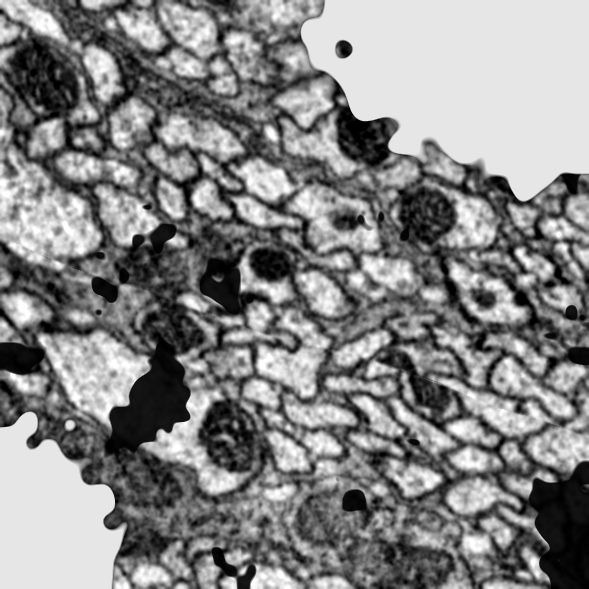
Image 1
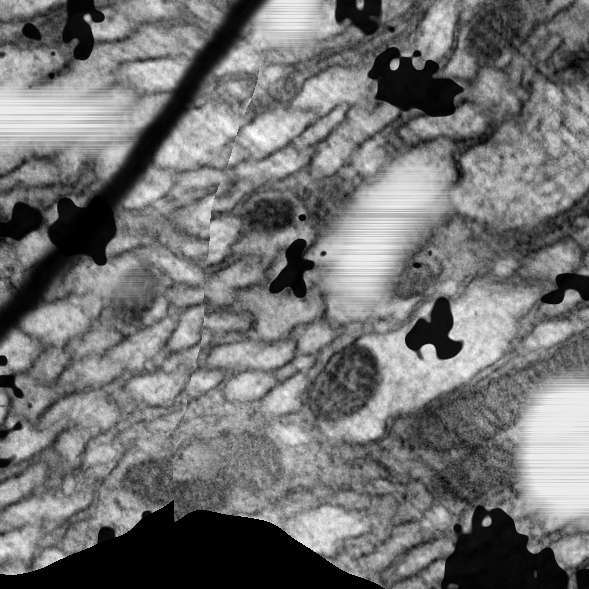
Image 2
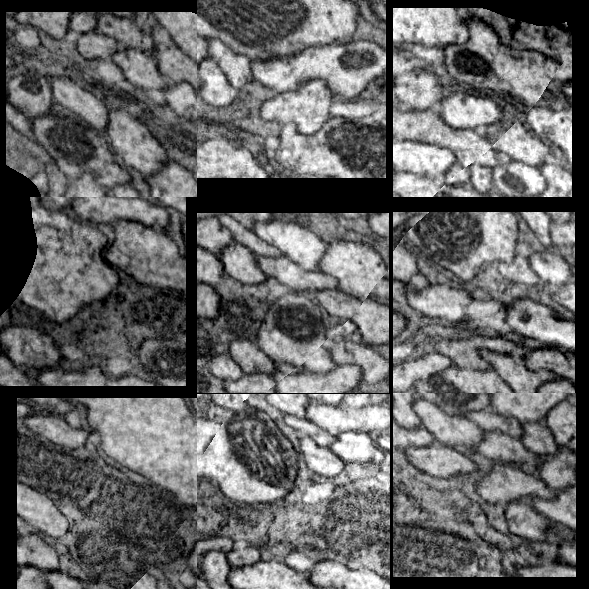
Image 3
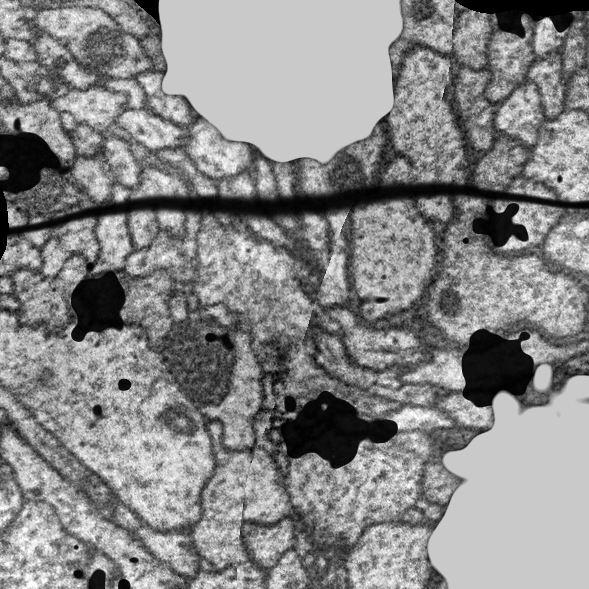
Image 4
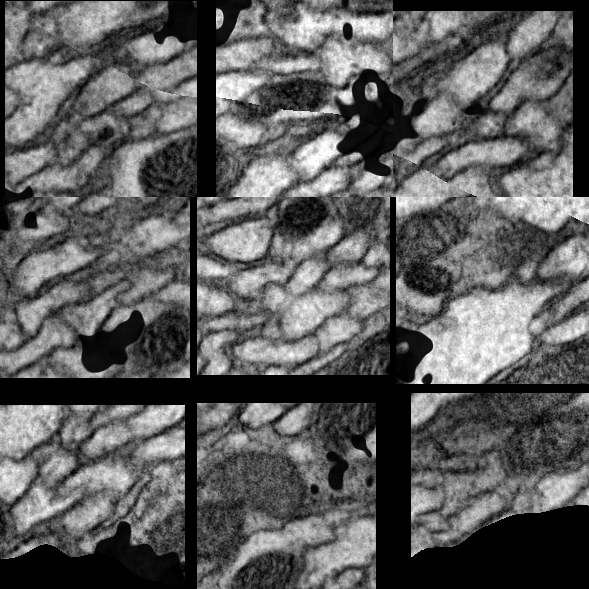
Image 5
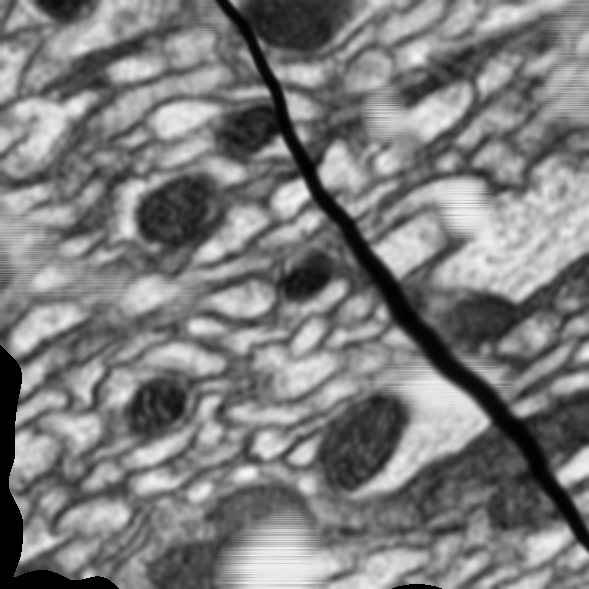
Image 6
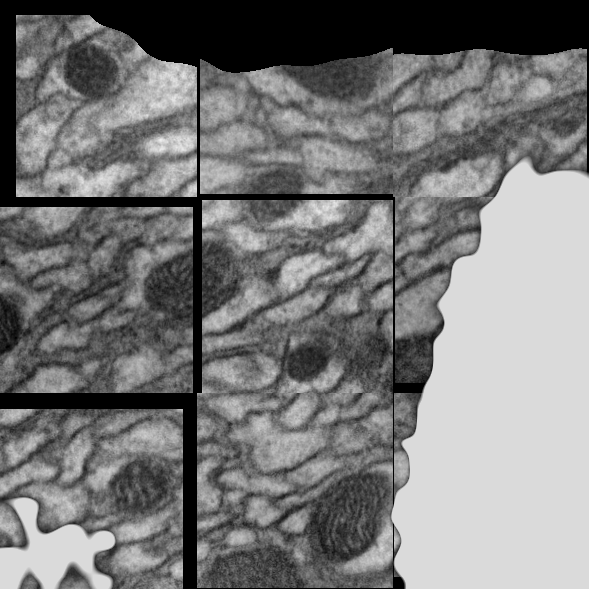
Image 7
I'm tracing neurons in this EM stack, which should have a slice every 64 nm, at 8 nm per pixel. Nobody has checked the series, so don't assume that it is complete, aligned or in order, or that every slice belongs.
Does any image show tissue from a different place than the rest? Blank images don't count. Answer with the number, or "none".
4

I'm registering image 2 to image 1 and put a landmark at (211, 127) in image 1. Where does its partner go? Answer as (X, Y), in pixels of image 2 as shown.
(334, 75)

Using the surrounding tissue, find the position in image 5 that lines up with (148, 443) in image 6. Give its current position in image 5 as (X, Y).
(145, 413)

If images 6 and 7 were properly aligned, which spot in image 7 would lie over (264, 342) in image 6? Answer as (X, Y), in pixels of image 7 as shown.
(262, 409)

